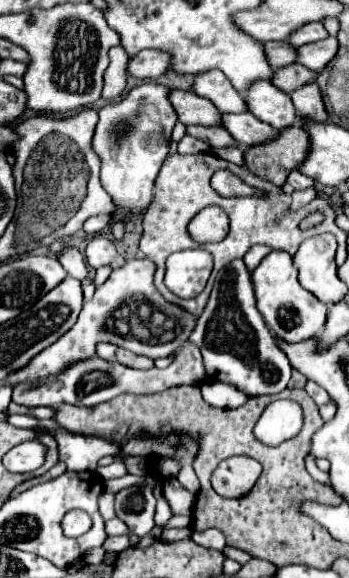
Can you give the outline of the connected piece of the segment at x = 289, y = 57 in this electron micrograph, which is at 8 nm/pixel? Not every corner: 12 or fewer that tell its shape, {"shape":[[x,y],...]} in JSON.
{"shape":[[287,40],[267,42],[269,62],[283,68],[297,62],[297,48]]}

